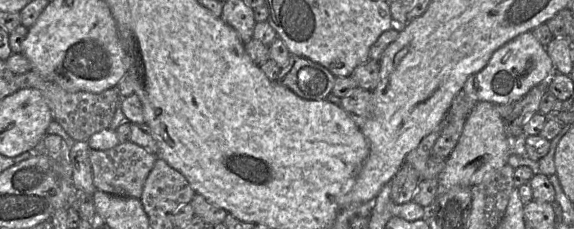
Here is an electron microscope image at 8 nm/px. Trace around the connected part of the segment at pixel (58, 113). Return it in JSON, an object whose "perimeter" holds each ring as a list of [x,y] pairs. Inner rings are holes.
{"perimeter":[[[33,70],[17,75],[17,85],[19,89],[33,88],[39,90],[52,113],[53,120],[58,122],[75,142],[88,141],[93,134],[109,128],[120,98],[117,86],[101,93],[84,91],[70,93],[60,86],[46,81]]]}

